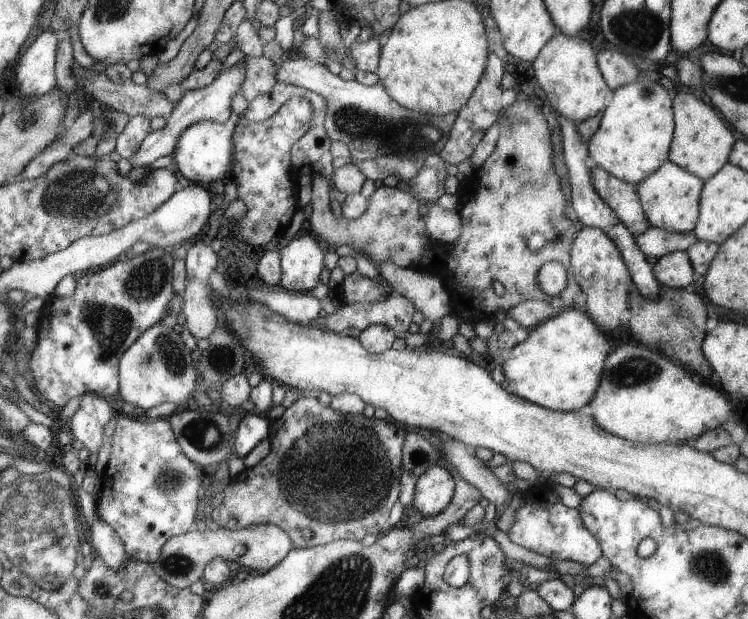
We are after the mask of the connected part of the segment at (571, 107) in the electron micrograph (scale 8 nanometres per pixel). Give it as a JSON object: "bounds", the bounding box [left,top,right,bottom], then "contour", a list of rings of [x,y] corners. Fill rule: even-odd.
{"bounds":[534,33,607,124],"contour":[[[557,33],[534,60],[534,74],[556,113],[574,124],[592,119],[606,109],[607,82],[598,70],[598,57],[582,38]]]}

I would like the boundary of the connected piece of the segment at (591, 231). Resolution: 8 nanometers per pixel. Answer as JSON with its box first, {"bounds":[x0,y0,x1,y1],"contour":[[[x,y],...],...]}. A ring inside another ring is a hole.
{"bounds":[570,227,637,331],"contour":[[[584,227],[576,236],[571,256],[570,268],[576,272],[579,284],[588,297],[586,298],[588,315],[596,325],[604,328],[604,331],[612,331],[620,324],[620,314],[629,308],[630,293],[637,289],[618,246],[602,229]]]}

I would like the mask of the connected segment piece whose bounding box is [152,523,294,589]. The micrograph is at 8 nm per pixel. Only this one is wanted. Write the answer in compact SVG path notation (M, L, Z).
M209 524L205 531L196 529L176 535L163 547L161 559L158 563L152 564L152 568L170 585L178 589L192 588L192 584L196 584L197 580L205 581L208 564L212 564L214 559L222 558L238 562L252 570L268 572L284 560L294 548L291 535L284 532L283 528L272 524L252 524L240 530L226 529L222 526L216 528L217 530L213 529L215 528L210 528Z

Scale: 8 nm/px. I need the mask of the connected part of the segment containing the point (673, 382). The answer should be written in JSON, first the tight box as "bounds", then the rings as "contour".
{"bounds":[588,344,732,443],"contour":[[[622,344],[604,366],[602,380],[598,390],[595,392],[594,399],[588,404],[592,409],[592,420],[600,429],[611,433],[613,436],[622,437],[628,441],[636,443],[684,443],[692,436],[700,436],[704,432],[710,431],[716,426],[720,426],[726,416],[732,412],[730,402],[724,398],[724,394],[714,390],[712,386],[698,384],[692,380],[692,376],[664,358],[662,354],[648,350],[643,344]]]}

